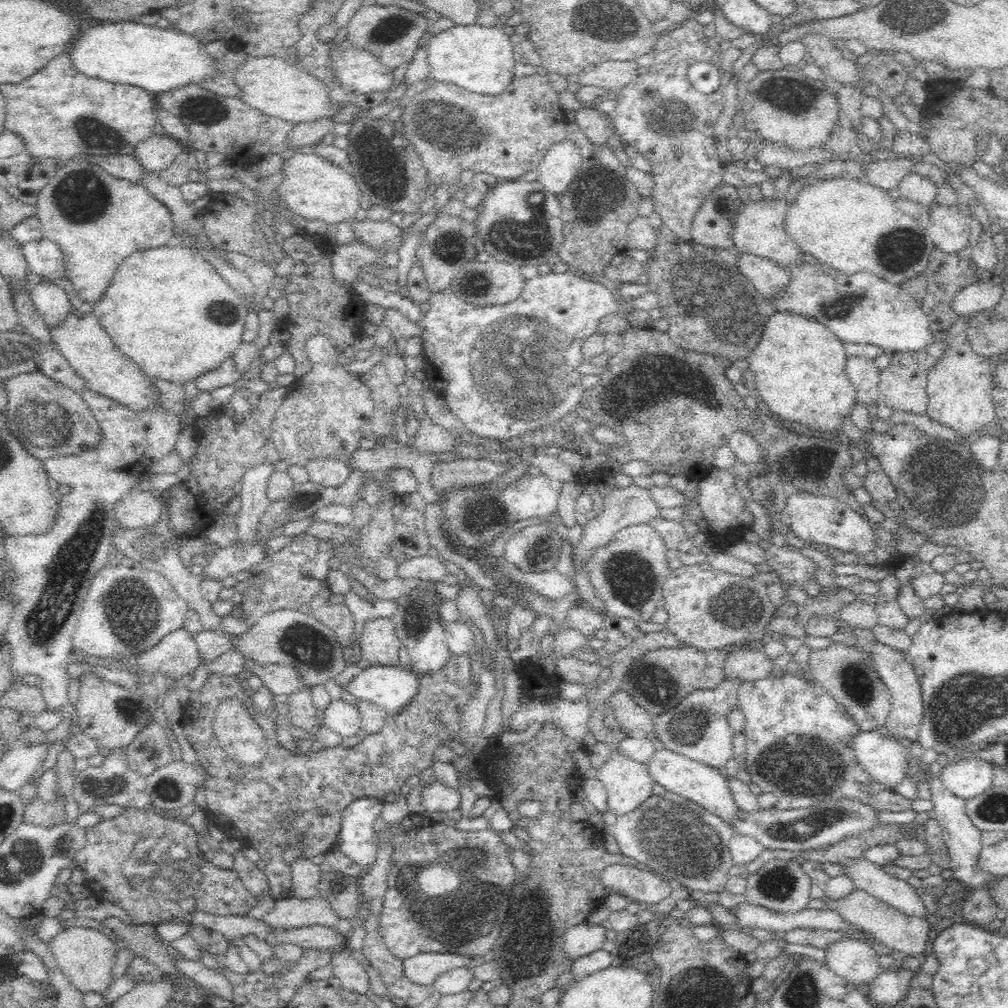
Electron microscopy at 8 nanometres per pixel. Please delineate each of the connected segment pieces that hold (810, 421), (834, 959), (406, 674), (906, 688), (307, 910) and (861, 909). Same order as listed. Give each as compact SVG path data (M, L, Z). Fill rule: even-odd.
M776 311L768 317L763 332L759 344L746 361L755 374L754 395L766 416L790 427L802 424L801 430L808 433L838 433L841 420L851 414L855 404L855 388L845 371L847 357L842 342L834 334L830 334L831 330L821 322L793 312Z
M846 937L838 940L838 942L834 942L834 944L830 944L826 948L826 956L824 956L823 962L830 967L834 974L844 978L849 987L864 991L867 986L870 986L872 980L881 974L882 967L878 965L878 958L878 953L874 951L870 944Z
M396 664L370 665L342 688L357 699L376 705L388 717L394 718L414 700L414 695L418 694L418 686L420 676Z
M868 638L865 648L870 653L870 661L884 685L888 688L891 697L891 712L886 718L886 730L896 738L909 744L918 742L919 731L924 720L924 701L922 701L922 687L913 666L906 660L905 653L895 648L880 644Z
M292 896L275 901L273 908L261 920L272 928L283 930L312 925L337 928L339 916L320 896L306 900Z
M853 890L842 900L830 900L825 895L822 896L822 900L827 904L828 909L840 913L841 918L846 922L869 932L874 940L882 944L885 951L896 950L896 952L902 952L906 957L925 956L931 952L929 924L926 919L908 916L884 902L877 901L872 895L861 890Z

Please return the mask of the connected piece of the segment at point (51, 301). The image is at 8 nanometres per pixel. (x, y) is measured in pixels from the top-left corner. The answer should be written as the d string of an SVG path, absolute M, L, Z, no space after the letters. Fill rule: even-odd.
M52 281L30 285L29 297L43 321L49 327L59 325L74 311L74 307L70 303L70 299L64 292L64 289L58 287Z

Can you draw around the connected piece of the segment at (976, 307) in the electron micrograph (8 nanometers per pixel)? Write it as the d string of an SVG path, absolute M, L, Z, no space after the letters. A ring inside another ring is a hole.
M997 278L988 282L978 281L976 284L960 290L954 298L954 317L966 318L972 313L994 309L1004 292L1003 282Z

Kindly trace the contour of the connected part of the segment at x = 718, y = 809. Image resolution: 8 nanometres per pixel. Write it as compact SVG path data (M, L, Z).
M667 749L656 750L654 760L648 762L646 768L654 782L658 782L666 791L699 804L708 812L719 816L723 822L731 826L731 829L734 828L734 822L738 820L737 812L740 808L734 802L731 788L723 771L692 761L690 758L685 758Z

